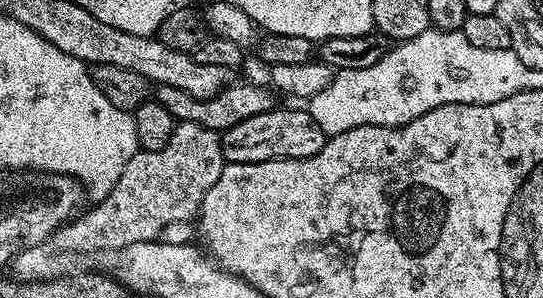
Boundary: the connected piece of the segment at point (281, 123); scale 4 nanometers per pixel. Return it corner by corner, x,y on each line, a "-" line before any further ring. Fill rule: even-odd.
277,106
265,114
253,114
253,118
245,118
245,122
237,122
237,126
222,133
223,158
229,164
252,164
253,162
269,162
270,160
296,160
309,158
325,146
328,137
313,122
310,111
299,108
283,108

